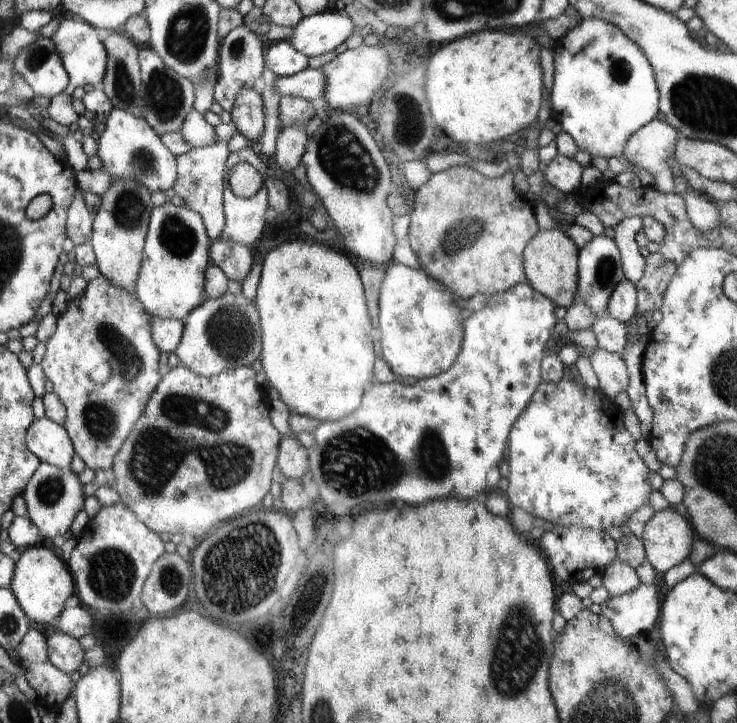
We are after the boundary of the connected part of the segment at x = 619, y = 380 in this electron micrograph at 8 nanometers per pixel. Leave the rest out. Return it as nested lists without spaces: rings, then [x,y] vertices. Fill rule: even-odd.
[[[596,348],[588,356],[599,380],[598,390],[602,394],[613,400],[629,387],[629,372],[621,355]]]

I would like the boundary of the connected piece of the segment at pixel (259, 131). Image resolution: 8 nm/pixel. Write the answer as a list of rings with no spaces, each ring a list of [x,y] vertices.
[[[244,87],[236,97],[231,114],[232,124],[253,145],[265,131],[263,100],[257,88]]]

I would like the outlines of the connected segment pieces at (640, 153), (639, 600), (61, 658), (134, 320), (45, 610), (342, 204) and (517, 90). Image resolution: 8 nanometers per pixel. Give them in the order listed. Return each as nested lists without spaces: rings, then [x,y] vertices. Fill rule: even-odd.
[[[653,118],[637,130],[625,146],[624,158],[629,163],[644,168],[654,176],[654,188],[660,193],[672,192],[670,166],[675,160],[675,148],[679,134],[666,121]]]
[[[640,583],[634,592],[619,596],[610,597],[601,604],[602,615],[611,622],[616,634],[621,639],[631,639],[633,636],[640,635],[644,632],[649,632],[654,628],[659,620],[661,611],[661,602],[656,593],[654,585],[645,585]]]
[[[56,630],[47,638],[47,655],[50,662],[63,673],[70,675],[78,670],[84,662],[84,651],[80,647],[78,639],[69,634]]]
[[[99,275],[87,284],[84,295],[72,300],[64,315],[58,317],[57,330],[46,346],[46,353],[41,367],[53,384],[53,391],[60,397],[66,409],[64,422],[61,424],[68,433],[73,449],[84,464],[92,470],[103,470],[111,475],[116,453],[142,416],[152,393],[162,380],[159,371],[160,352],[153,343],[149,329],[150,316],[136,296],[121,288],[114,287],[107,278]],[[88,358],[104,358],[110,364],[110,376],[105,383],[95,383],[88,376]]]
[[[40,545],[21,550],[21,557],[15,563],[10,589],[28,620],[42,626],[60,616],[65,609],[66,600],[76,594],[75,582],[66,562],[58,558],[52,550]]]
[[[330,112],[330,118],[321,124],[306,143],[305,153],[301,158],[301,174],[307,177],[312,185],[312,190],[318,196],[319,204],[323,204],[327,210],[335,229],[338,230],[345,246],[366,264],[381,269],[386,268],[394,261],[394,246],[398,243],[392,231],[392,222],[395,214],[388,206],[388,193],[396,190],[390,172],[384,160],[384,152],[376,146],[376,142],[370,134],[370,130],[350,114],[342,112]]]
[[[498,29],[464,35],[460,40],[442,44],[430,57],[426,72],[426,94],[430,112],[437,124],[437,132],[447,134],[460,144],[488,148],[519,130],[527,129],[537,120],[542,106],[542,66],[540,49],[535,38],[526,34],[506,34]]]

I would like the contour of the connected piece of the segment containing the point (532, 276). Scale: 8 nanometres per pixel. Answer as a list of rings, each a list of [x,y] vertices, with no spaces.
[[[559,226],[542,230],[529,240],[523,252],[523,269],[528,284],[540,294],[549,298],[560,312],[571,307],[576,301],[579,266],[579,248]]]

